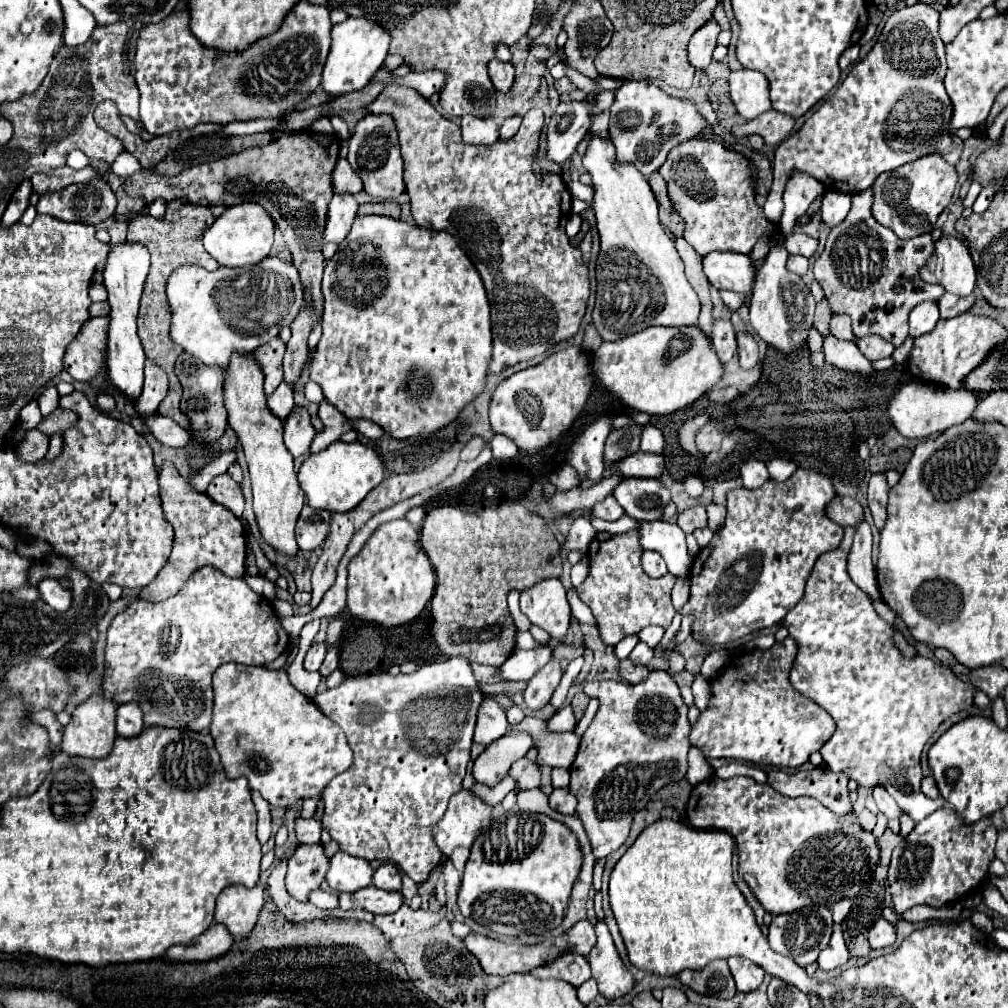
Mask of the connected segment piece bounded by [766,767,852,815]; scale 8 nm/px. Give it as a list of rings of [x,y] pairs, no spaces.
[[[816,767],[810,771],[798,773],[784,773],[772,769],[766,773],[768,783],[786,797],[814,797],[824,807],[834,811],[836,815],[846,815],[852,811],[850,797],[848,797],[848,777],[842,773],[832,773],[828,767]]]

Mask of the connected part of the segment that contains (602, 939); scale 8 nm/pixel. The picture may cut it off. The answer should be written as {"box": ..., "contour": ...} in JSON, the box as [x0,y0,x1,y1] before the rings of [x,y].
{"box":[586,921,634,999],"contour":[[[598,921],[594,925],[594,929],[596,929],[598,943],[588,953],[586,959],[590,963],[592,977],[598,983],[598,991],[606,999],[624,997],[634,987],[634,977],[624,967],[616,947],[614,947],[614,941],[612,941],[612,935],[610,935],[606,923]]]}

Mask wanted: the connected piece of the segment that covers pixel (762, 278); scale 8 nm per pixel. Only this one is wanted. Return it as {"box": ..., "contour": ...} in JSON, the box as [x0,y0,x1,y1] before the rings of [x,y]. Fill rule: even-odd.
{"box":[750,245,816,355],"contour":[[[784,245],[770,247],[764,265],[758,271],[754,293],[750,299],[750,325],[754,327],[754,331],[760,335],[764,343],[772,345],[776,351],[784,355],[790,355],[804,347],[808,333],[814,327],[816,301],[808,285],[802,281],[802,277],[786,271],[786,257],[788,251]]]}

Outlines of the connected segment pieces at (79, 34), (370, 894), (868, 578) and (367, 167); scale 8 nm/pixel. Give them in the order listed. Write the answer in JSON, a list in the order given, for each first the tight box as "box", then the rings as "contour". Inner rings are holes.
[{"box":[64,7,96,47],"contour":[[[82,7],[80,9],[64,9],[64,21],[66,21],[64,43],[68,47],[84,45],[96,27],[96,19],[92,19],[92,13],[88,13]]]},{"box":[354,885,404,915],"contour":[[[376,885],[356,891],[354,897],[366,911],[378,913],[378,915],[394,913],[404,903],[400,891],[384,891],[384,889],[378,889]]]},{"box":[848,521,880,601],"contour":[[[866,521],[856,527],[854,543],[848,553],[848,573],[852,581],[868,593],[870,599],[880,601],[880,591],[876,583],[876,571],[872,565],[872,531]]]},{"box":[348,113,404,201],"contour":[[[368,113],[364,119],[358,121],[356,131],[348,141],[348,161],[352,169],[358,171],[358,175],[362,177],[364,191],[368,195],[380,197],[380,201],[388,201],[404,193],[400,143],[396,135],[396,125],[392,123],[392,115]]]}]

